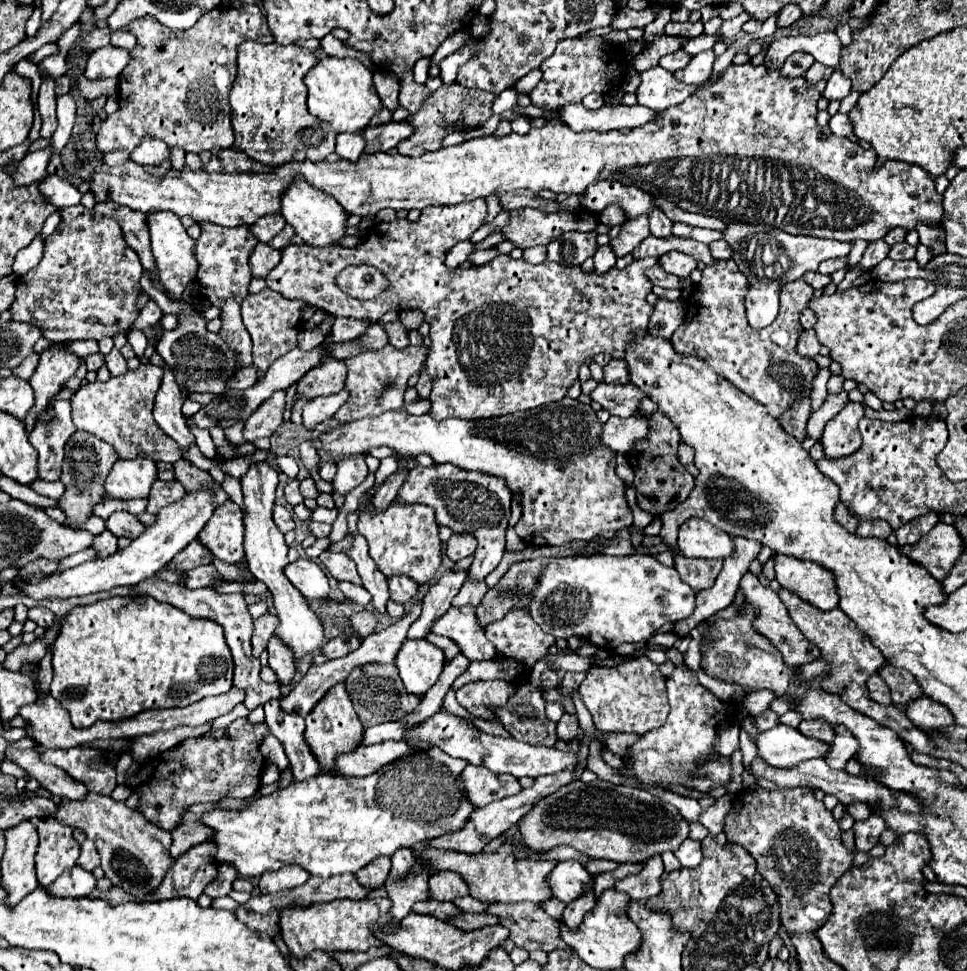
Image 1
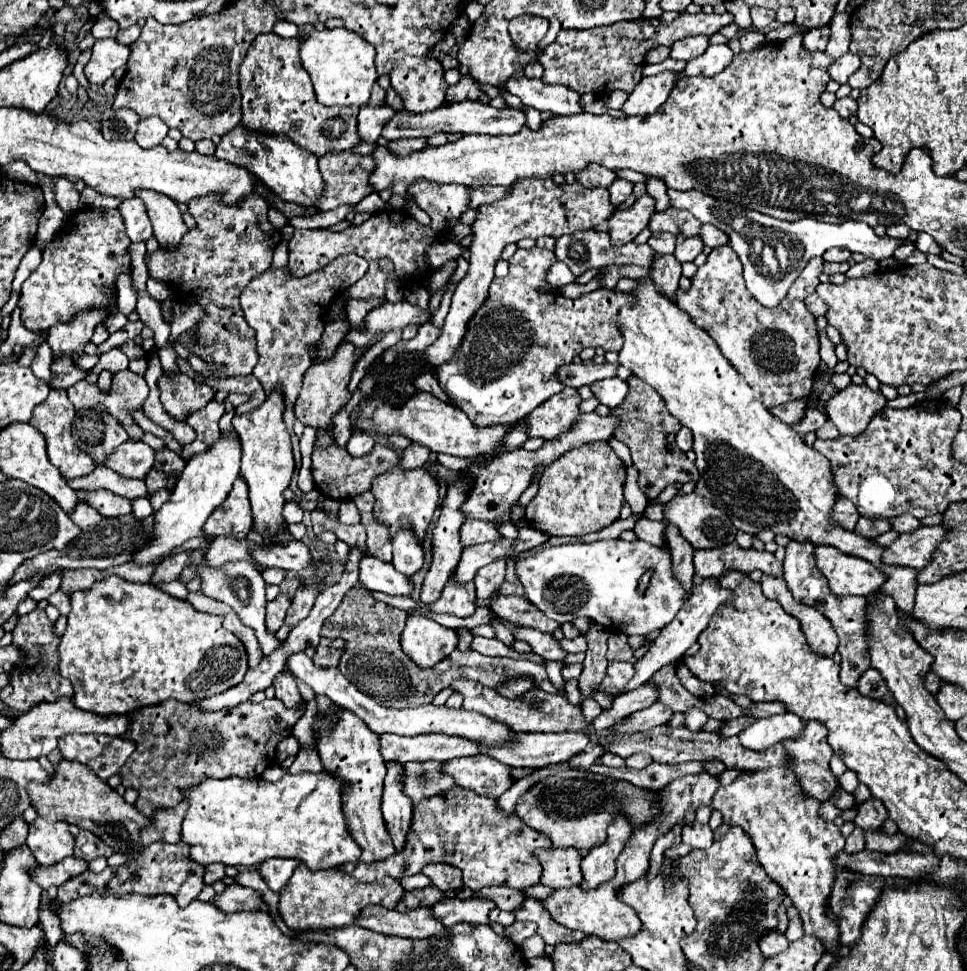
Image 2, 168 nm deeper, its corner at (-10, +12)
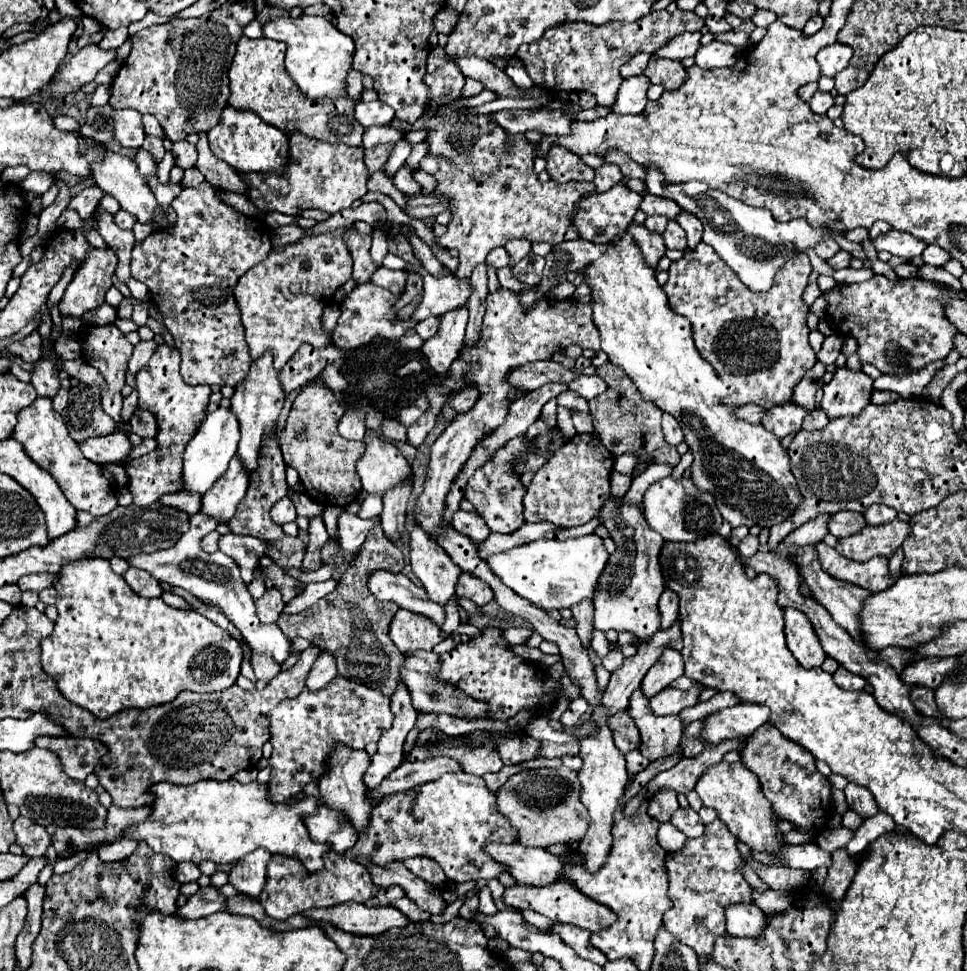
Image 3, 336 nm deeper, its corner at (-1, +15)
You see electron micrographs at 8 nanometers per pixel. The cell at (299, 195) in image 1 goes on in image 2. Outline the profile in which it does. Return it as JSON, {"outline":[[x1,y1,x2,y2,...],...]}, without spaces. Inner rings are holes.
{"outline":[[238,124,232,132,222,136,214,156,220,160,228,160,230,164,240,164,242,168,248,168,264,186,268,186,284,202,314,206,314,202,324,192,324,182,318,170,318,158,312,152,294,144,284,134,248,132,242,124]]}

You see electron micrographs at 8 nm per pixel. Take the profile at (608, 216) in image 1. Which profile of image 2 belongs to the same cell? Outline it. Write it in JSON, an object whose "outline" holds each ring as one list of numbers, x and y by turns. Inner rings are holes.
{"outline":[[614,180,612,182,612,186,608,188,608,192,610,192,610,202,612,202,612,206,614,208,618,208,630,194,632,194,632,182,628,182,628,180]]}

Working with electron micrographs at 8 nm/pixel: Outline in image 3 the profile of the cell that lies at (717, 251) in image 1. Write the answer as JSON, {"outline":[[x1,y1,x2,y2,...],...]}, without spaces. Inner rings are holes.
{"outline":[[683,211,683,213,677,217,677,223,685,229,687,239,689,239,689,247,693,249,693,247,701,241,701,237,703,237,703,225,699,223,699,219,697,219,695,215,691,215,691,213,687,213,687,211]]}

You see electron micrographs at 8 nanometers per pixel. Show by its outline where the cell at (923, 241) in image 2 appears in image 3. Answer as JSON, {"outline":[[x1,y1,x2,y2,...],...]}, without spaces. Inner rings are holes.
{"outline":[[927,245,925,251,921,253,921,259,923,259,925,263,929,263,929,265,943,265,949,257,951,257,951,255,949,255,945,249,937,247,937,245]]}

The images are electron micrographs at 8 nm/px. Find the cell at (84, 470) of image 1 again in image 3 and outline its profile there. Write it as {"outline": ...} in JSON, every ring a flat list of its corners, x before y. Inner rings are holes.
{"outline":[[79,383,77,387,71,387,71,401,61,415,71,439,77,443,115,431,115,421,101,409,101,389,95,385]]}

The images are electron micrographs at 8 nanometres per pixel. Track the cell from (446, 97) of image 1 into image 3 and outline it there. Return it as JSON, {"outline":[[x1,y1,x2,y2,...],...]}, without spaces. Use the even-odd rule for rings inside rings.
{"outline":[[377,145,373,149,365,149,365,165,367,165,369,173,383,169,383,165,387,163,387,159,391,155,391,147,393,145,387,145,387,147,385,145]]}

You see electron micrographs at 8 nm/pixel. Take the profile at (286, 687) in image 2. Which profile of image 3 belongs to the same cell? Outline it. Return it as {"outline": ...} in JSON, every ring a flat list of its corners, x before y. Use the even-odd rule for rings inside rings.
{"outline":[[251,653,251,665,253,665,257,679,261,679,265,683,269,683,271,679,275,679,281,673,281,667,275,665,275,661,271,661,271,657,267,657,267,653]]}

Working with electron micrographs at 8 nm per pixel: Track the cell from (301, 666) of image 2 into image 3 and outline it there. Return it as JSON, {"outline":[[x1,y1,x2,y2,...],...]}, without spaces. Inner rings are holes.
{"outline":[[197,513,191,517,189,531,171,549,161,549,159,553,149,553,149,555,139,553,139,557,131,557,129,563,133,567,149,571,159,581,167,581,173,587,181,587,181,589,189,591,191,595,199,597,201,601,217,605,225,613,225,617,241,631,247,645,255,653,269,653,269,655,273,655,273,659,279,665,283,665,285,659,291,655,291,643,277,625,263,625,257,619,255,599,251,597,247,583,241,579,239,565,221,551,205,553,201,549,201,539,207,535,207,531,213,531,217,525,219,525,219,521,211,521,211,517,203,517,203,513]]}

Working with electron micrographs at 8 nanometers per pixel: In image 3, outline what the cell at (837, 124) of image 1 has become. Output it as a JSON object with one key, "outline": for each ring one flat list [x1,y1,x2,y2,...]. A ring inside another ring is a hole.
{"outline":[[817,91,811,99,809,99,809,105,815,113,827,113,827,109,831,105,835,105,835,99,831,93,823,93,823,91]]}

